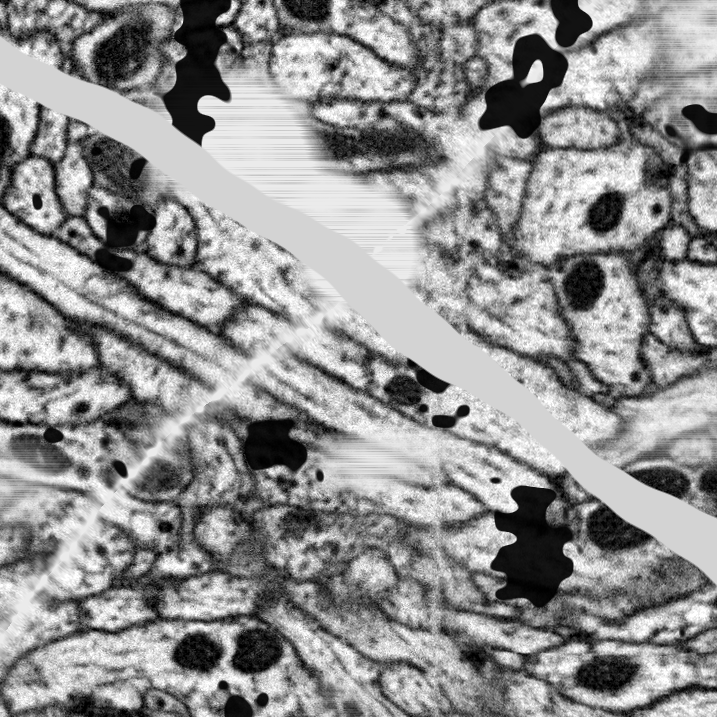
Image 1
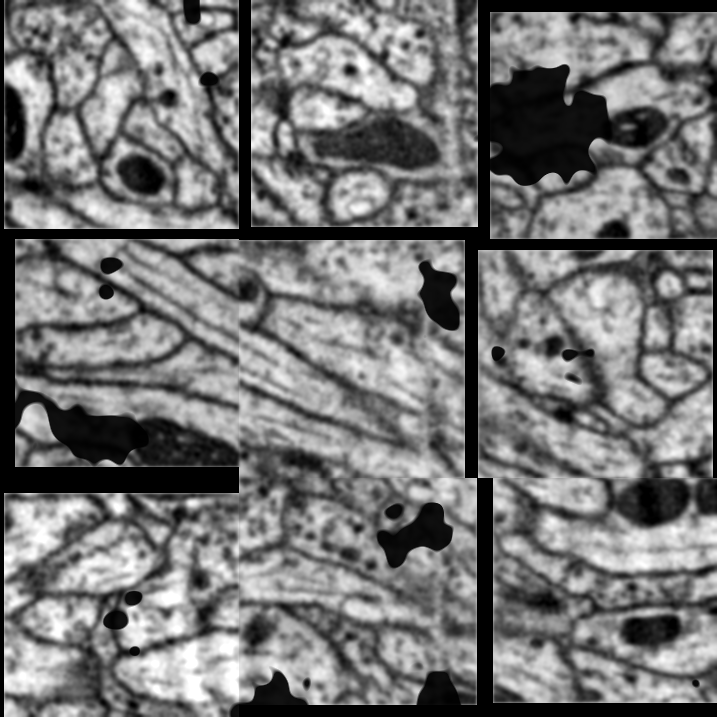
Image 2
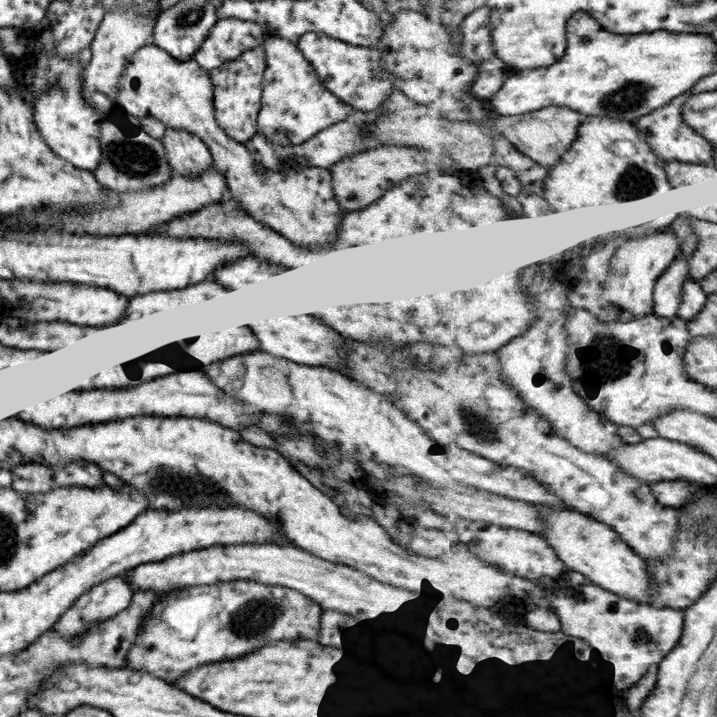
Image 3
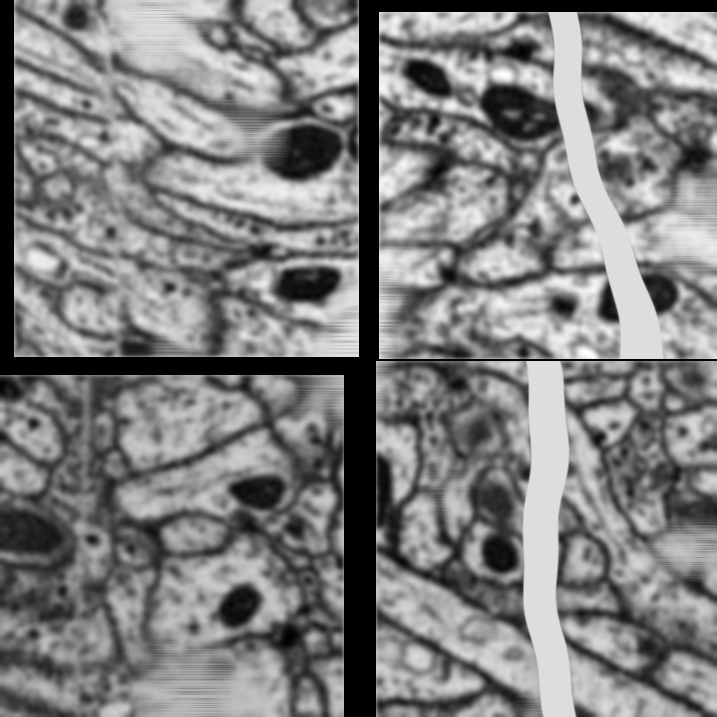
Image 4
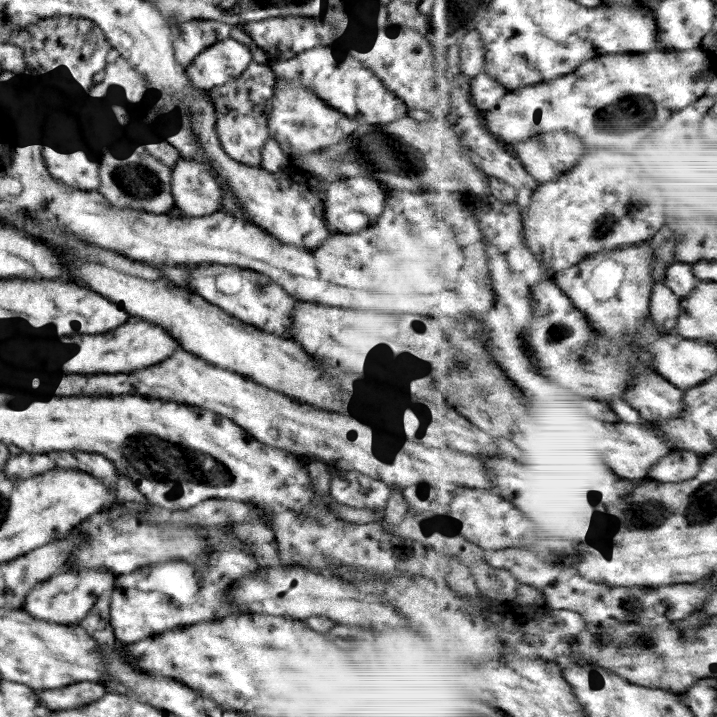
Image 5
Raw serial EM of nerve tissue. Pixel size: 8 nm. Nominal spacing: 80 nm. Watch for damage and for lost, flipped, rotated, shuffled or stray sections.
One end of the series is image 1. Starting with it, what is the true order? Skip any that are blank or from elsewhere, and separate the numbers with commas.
1, 4, 2, 5, 3

